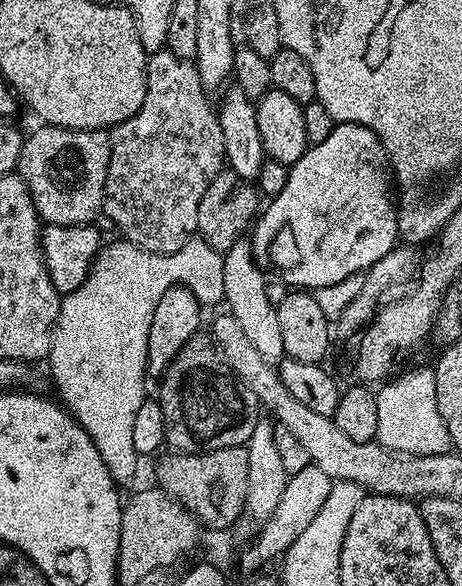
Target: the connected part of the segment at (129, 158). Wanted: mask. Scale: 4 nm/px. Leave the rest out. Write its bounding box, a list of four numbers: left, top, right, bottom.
[102,50,225,254]

